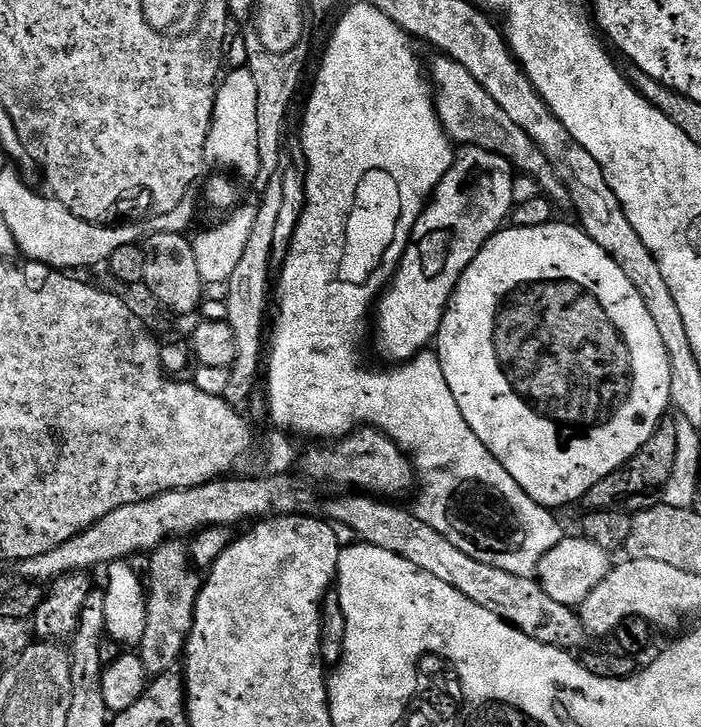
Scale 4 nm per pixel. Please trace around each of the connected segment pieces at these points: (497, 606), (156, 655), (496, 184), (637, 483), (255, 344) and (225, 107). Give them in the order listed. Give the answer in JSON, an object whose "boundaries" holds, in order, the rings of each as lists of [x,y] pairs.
{"boundaries":[[[[336,494],[320,504],[319,515],[323,519],[339,526],[349,528],[353,537],[365,544],[373,544],[382,550],[390,550],[390,554],[398,554],[398,558],[406,558],[406,562],[414,562],[418,570],[426,570],[426,574],[434,574],[441,582],[454,586],[458,594],[466,594],[470,602],[478,602],[482,610],[490,610],[490,614],[498,614],[508,624],[514,625],[522,634],[531,640],[549,644],[565,650],[580,650],[585,647],[586,633],[576,608],[562,606],[562,602],[554,602],[550,594],[542,590],[535,580],[518,574],[506,574],[506,570],[498,570],[494,566],[486,566],[486,562],[478,562],[470,558],[470,554],[462,554],[458,546],[450,546],[434,526],[426,526],[415,511],[399,508],[399,503],[385,502],[371,494]]],[[[183,539],[167,540],[150,553],[152,560],[146,572],[146,634],[142,634],[138,655],[149,677],[155,678],[164,672],[173,671],[181,663],[188,635],[194,626],[196,603],[202,576],[194,567],[194,556]]],[[[465,147],[461,152],[464,153],[461,156],[459,153],[453,159],[450,170],[440,179],[440,185],[432,193],[430,202],[425,204],[423,212],[417,218],[400,265],[375,305],[374,340],[376,336],[376,348],[380,351],[381,358],[388,360],[384,362],[412,360],[439,337],[442,318],[466,266],[474,262],[488,239],[505,227],[514,207],[511,196],[514,177],[512,165],[490,150]]],[[[665,418],[660,425],[646,438],[646,442],[618,470],[614,470],[602,482],[590,486],[582,501],[588,512],[627,512],[635,514],[645,508],[653,508],[661,503],[664,488],[670,482],[670,474],[674,474],[674,458],[678,458],[678,430],[676,420]]],[[[273,175],[273,180],[264,188],[264,197],[260,200],[260,209],[254,212],[250,239],[246,250],[242,250],[242,259],[234,266],[234,274],[226,281],[228,293],[224,296],[224,312],[232,330],[232,340],[236,346],[236,357],[230,368],[230,386],[226,386],[223,397],[233,408],[243,409],[243,404],[256,392],[256,379],[262,376],[262,357],[266,352],[266,328],[264,319],[268,316],[268,283],[274,280],[272,247],[274,229],[278,223],[278,214],[282,211],[282,175]]],[[[246,66],[236,68],[219,81],[212,115],[212,129],[204,155],[220,168],[233,168],[244,180],[252,180],[260,167],[260,135],[258,134],[258,86],[254,86],[254,74]]]]}

